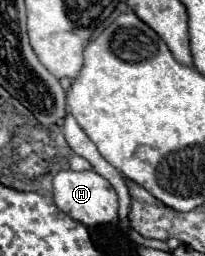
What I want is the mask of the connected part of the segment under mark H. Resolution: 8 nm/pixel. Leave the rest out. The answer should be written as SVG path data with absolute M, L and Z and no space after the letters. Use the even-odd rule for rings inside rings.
M95 170L57 172L53 178L53 200L61 212L65 212L67 216L71 216L73 220L85 226L97 226L97 224L107 224L117 220L117 194L113 186Z

